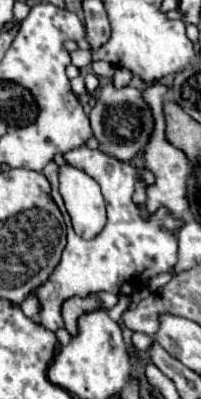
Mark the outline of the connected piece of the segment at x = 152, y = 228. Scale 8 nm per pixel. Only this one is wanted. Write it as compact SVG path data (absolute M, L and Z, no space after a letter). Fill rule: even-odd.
M79 146L79 148L71 150L71 152L67 152L65 160L71 166L83 170L85 174L89 174L91 178L95 178L99 182L99 186L101 186L101 190L105 194L105 202L109 206L109 220L107 220L107 226L103 228L103 232L99 236L95 236L93 240L79 238L75 234L75 230L71 228L69 220L67 220L67 230L69 232L67 232L67 246L63 250L63 256L61 256L57 268L53 270L53 274L37 290L33 290L33 296L37 298L39 308L41 308L39 310L39 322L47 330L53 330L53 332L59 330L59 328L65 328L63 318L61 318L61 306L63 306L63 302L67 298L71 298L71 296L85 298L85 296L97 294L97 292L113 292L117 296L119 294L129 296L135 290L143 288L151 276L169 272L175 266L175 262L177 262L177 234L175 234L175 230L179 230L185 224L185 220L173 218L167 208L157 208L149 218L143 218L147 214L147 210L133 202L133 190L135 190L137 178L141 178L141 182L145 182L145 186L151 186L155 182L155 176L153 176L151 170L135 168L135 166L131 166L127 162L119 162L119 160L115 160L111 156L105 156L99 150L89 150L87 146Z

